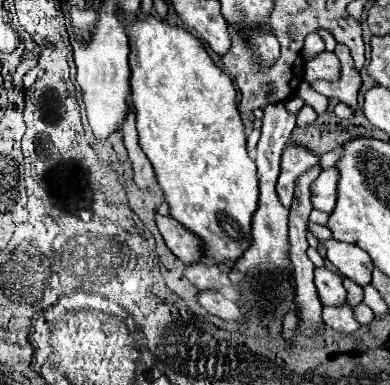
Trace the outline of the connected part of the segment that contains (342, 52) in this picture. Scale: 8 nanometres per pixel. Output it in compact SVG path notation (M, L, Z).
M338 44L334 54L338 56L340 64L342 64L342 74L340 74L340 80L336 80L340 86L338 86L338 92L344 96L340 102L348 104L350 108L356 110L356 96L358 96L358 90L362 86L362 78L360 74L354 70L354 62L352 62L352 56L350 56L350 50L344 46L344 44Z

